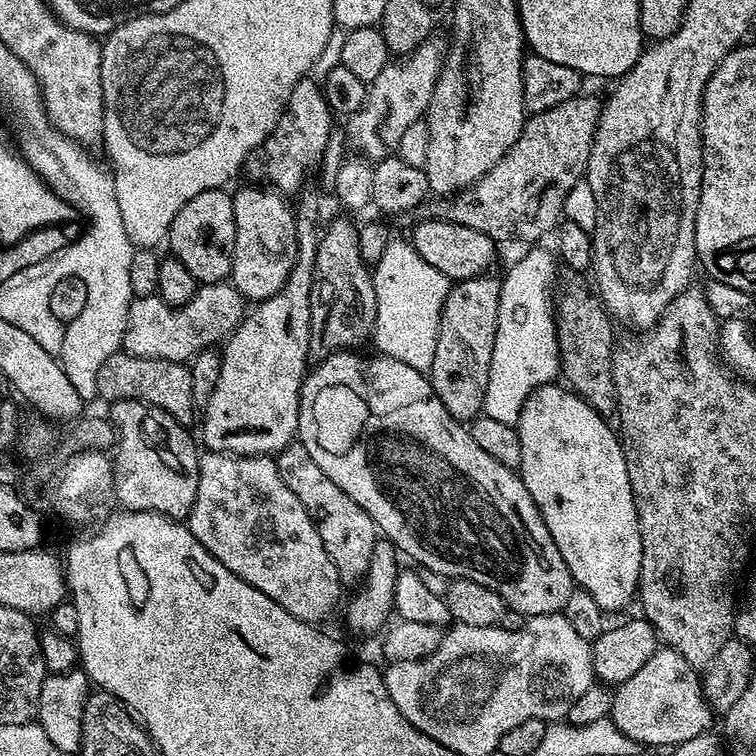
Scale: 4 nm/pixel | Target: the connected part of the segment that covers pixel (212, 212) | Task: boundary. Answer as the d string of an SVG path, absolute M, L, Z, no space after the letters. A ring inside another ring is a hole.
M215 188L206 190L182 210L174 218L174 222L168 227L166 237L166 248L169 248L171 255L190 270L190 274L198 282L204 282L209 279L208 268L227 269L230 264L230 230L234 229L234 206L233 197L227 196L224 188Z

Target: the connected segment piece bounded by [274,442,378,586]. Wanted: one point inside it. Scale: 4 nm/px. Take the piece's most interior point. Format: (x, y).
(348, 533)

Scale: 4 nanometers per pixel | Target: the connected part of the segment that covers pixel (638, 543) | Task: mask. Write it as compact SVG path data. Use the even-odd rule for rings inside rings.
M559 383L544 384L540 388L535 388L528 395L526 402L522 406L520 416L516 419L515 429L518 434L518 442L522 442L522 462L518 469L520 480L526 486L526 490L530 490L530 498L534 498L534 502L538 506L538 510L542 514L542 522L546 522L546 530L550 530L550 538L554 538L554 546L558 546L558 554L562 554L562 562L566 562L566 566L572 575L572 583L576 588L586 590L586 594L590 594L590 598L594 598L594 602L598 602L598 606L605 614L612 612L620 612L628 603L635 601L638 596L640 586L640 567L642 566L642 534L638 526L638 514L634 506L634 494L630 490L630 474L626 470L626 458L624 457L624 446L620 442L617 429L612 428L605 417L600 416L576 392L569 390L567 387L561 386Z

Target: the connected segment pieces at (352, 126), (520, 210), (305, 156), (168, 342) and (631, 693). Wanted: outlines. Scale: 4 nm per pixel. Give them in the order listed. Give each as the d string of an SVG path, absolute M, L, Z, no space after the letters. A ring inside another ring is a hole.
M437 38L423 40L403 58L393 59L368 85L368 93L360 109L347 117L348 136L357 153L375 162L395 153L403 132L414 122L425 119L434 86L444 69L445 41Z
M584 95L533 113L502 159L471 188L436 203L433 215L481 230L500 244L536 244L546 234L551 235L562 218L566 195L587 173L593 136L600 121L601 99Z
M305 78L294 86L288 99L288 106L280 116L278 126L246 161L246 172L253 176L253 181L263 182L281 194L299 193L308 172L312 172L324 160L324 151L328 148L328 139L332 136L334 113L329 108L324 89L312 78Z
M230 282L212 283L201 283L192 300L180 308L172 308L158 294L135 297L128 308L123 351L138 358L190 362L199 352L227 341L246 315L246 301Z
M667 646L657 647L656 652L632 677L626 678L612 693L612 711L610 719L616 724L626 738L630 738L638 746L644 744L668 744L675 746L682 742L690 742L690 738L698 738L709 731L708 728L714 719L712 707L704 696L702 676L693 668L687 656L678 654L673 648Z

